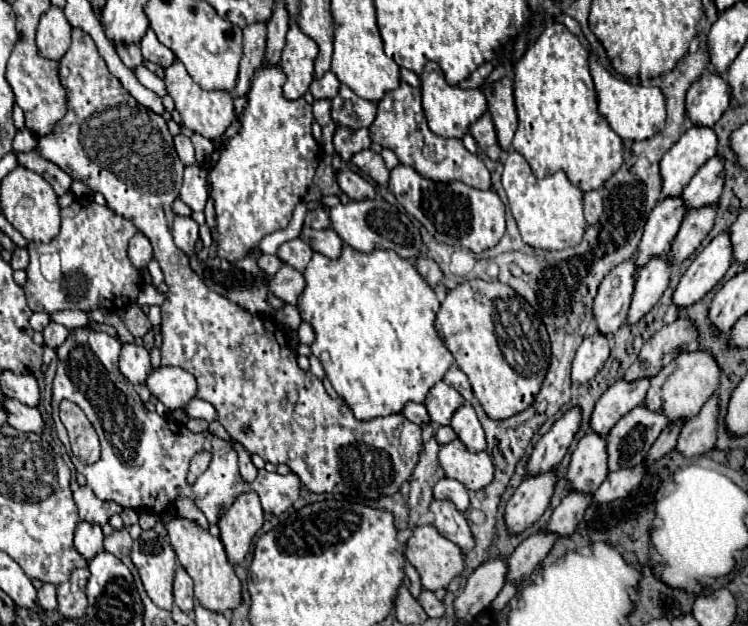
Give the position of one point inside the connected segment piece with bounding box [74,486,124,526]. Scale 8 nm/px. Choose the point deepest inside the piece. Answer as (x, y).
(92, 509)

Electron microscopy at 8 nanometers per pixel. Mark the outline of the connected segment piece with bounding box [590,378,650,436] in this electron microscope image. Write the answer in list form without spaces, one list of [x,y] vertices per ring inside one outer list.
[[[638,378],[634,382],[618,380],[616,384],[612,384],[596,402],[596,408],[590,420],[592,430],[604,432],[606,436],[612,424],[620,420],[620,416],[628,414],[632,408],[636,408],[636,404],[644,402],[648,388],[650,388],[650,378]]]

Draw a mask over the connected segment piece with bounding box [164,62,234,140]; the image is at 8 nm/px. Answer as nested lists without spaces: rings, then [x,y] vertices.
[[[176,62],[170,68],[166,68],[164,82],[166,82],[166,90],[172,96],[172,100],[176,104],[176,110],[180,112],[182,122],[184,122],[184,126],[188,130],[192,130],[192,132],[196,132],[196,134],[200,134],[200,136],[204,136],[208,140],[216,140],[216,138],[220,138],[228,130],[228,126],[234,120],[234,104],[232,104],[230,92],[222,92],[222,90],[206,92],[206,90],[202,90],[190,78],[190,74],[186,72],[182,62]]]

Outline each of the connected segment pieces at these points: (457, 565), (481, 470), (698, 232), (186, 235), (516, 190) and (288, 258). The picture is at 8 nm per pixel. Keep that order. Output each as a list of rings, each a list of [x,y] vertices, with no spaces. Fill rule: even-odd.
[[[418,526],[406,542],[406,558],[418,570],[426,590],[448,588],[454,576],[464,572],[460,546],[442,536],[434,526]]]
[[[460,440],[440,448],[440,464],[448,478],[462,482],[468,490],[482,490],[494,478],[494,466],[486,452],[468,452]]]
[[[708,204],[702,208],[692,208],[686,214],[684,224],[680,226],[680,232],[670,250],[670,260],[674,264],[686,260],[700,246],[700,242],[708,236],[708,232],[714,226],[716,212],[718,212],[718,204]]]
[[[176,216],[172,224],[172,234],[174,234],[176,246],[190,256],[198,240],[198,224],[190,216]]]
[[[510,152],[504,160],[502,184],[510,202],[510,210],[518,222],[522,240],[542,250],[564,250],[582,242],[586,220],[584,220],[584,192],[570,184],[566,174],[560,170],[554,176],[538,180],[526,158],[518,152]]]
[[[298,236],[298,238],[294,238],[294,240],[286,242],[286,244],[282,244],[276,254],[278,254],[286,264],[290,264],[290,266],[294,266],[298,272],[302,272],[302,270],[306,268],[306,264],[310,262],[314,250],[310,248],[308,242],[304,242],[304,240]]]

